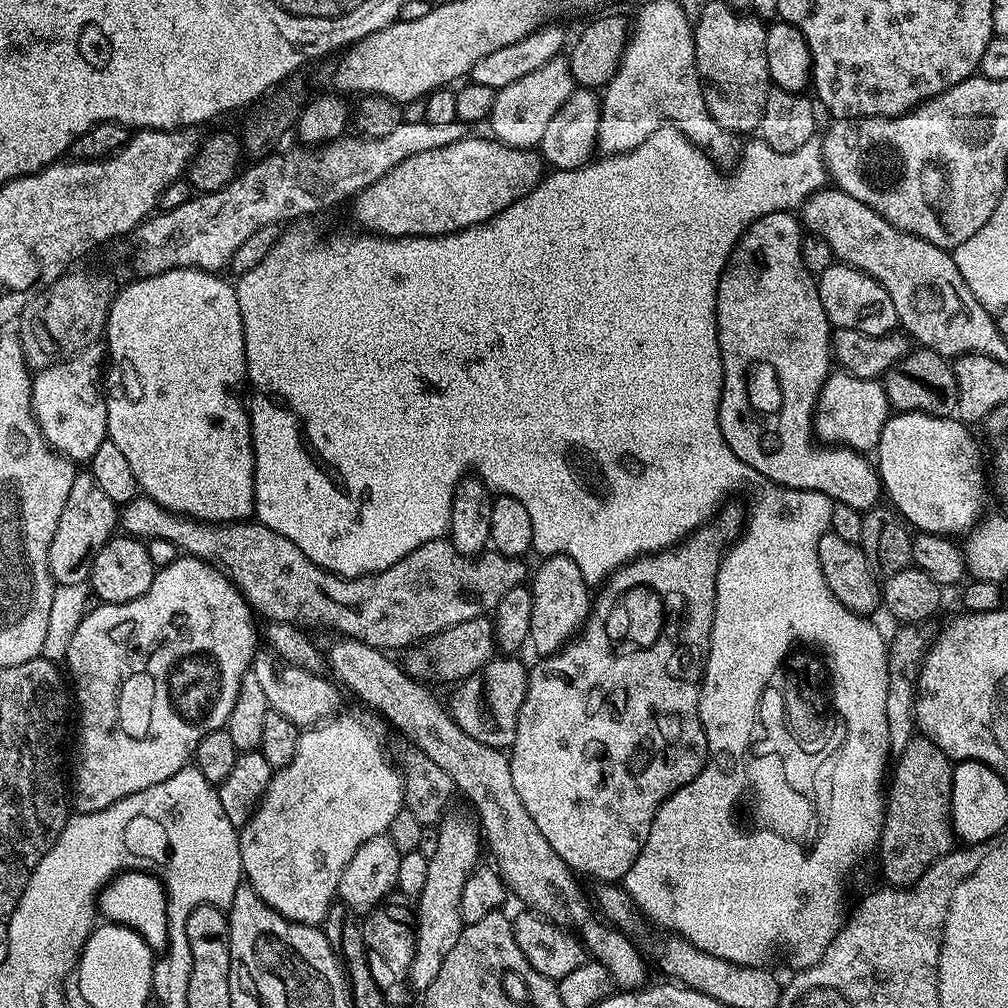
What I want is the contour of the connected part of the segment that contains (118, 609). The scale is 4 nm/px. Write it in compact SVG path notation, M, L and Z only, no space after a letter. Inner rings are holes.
M184 554L184 555L181 555L181 556L180 556L180 557L179 557L179 558L180 558L180 559L181 559L181 560L176 560L176 561L174 561L174 562L173 562L173 564L168 564L168 565L166 565L166 566L165 566L165 568L164 568L164 565L163 565L163 567L161 567L161 568L160 568L160 569L159 569L159 571L157 571L157 574L156 574L156 577L155 577L155 578L154 578L154 582L150 582L150 590L146 590L146 594L142 594L142 598L134 598L134 599L133 599L133 600L131 600L131 601L130 601L130 602L126 602L126 603L125 603L125 604L106 604L106 603L101 603L101 604L100 604L100 605L99 605L99 606L96 606L96 607L100 607L100 608L96 608L96 609L94 609L94 607L93 607L93 608L92 608L92 609L91 609L91 610L88 610L88 611L87 611L87 612L86 612L86 613L84 613L84 616L83 616L83 617L82 617L82 618L81 618L81 624L80 624L80 625L79 625L79 626L78 626L78 628L77 628L77 629L76 629L76 631L75 631L75 632L74 632L74 636L73 636L73 637L72 637L72 638L71 638L71 639L70 639L70 646L69 646L69 650L68 650L68 654L67 654L67 657L66 657L66 665L67 665L67 664L68 664L68 672L69 672L69 673L68 673L68 672L67 672L67 675L68 675L68 676L69 676L69 677L70 677L70 680L71 680L71 676L70 676L70 675L72 675L72 680L73 680L73 682L74 682L74 683L76 683L76 692L75 692L75 688L74 688L74 700L75 700L75 703L76 703L76 700L77 700L77 702L78 702L78 703L80 703L80 733L78 733L78 734L77 734L77 736L76 736L76 773L74 773L74 774L73 774L73 776L70 776L70 804L71 804L71 807L72 807L72 808L73 808L73 809L75 809L75 811L76 811L76 812L77 812L77 813L80 813L80 814L83 814L83 813L85 813L85 812L101 812L101 811L102 811L102 810L106 810L106 809L107 809L107 808L109 808L109 807L110 807L110 806L114 806L114 802L118 802L118 801L119 801L119 800L121 800L121 799L122 799L122 798L126 798L126 797L127 797L127 796L129 796L129 795L130 795L130 794L138 794L138 790L146 790L146 786L156 786L156 785L157 785L157 784L158 784L158 782L166 782L166 778L170 778L170 774L178 774L178 770L182 770L182 769L183 769L183 768L186 768L186 767L189 767L189 764L190 764L190 761L191 761L191 760L192 760L192 759L193 759L193 756L194 756L194 753L195 753L195 750L196 750L196 747L197 747L197 746L198 746L198 742L202 742L202 738L206 738L206 734L210 734L210 733L211 733L211 732L213 732L213 731L214 731L214 730L218 730L218 729L219 729L219 728L222 728L222 727L225 727L225 725L227 725L227 722L228 722L228 719L229 719L229 718L230 718L230 714L231 714L231 711L232 711L232 709L234 709L234 704L235 704L235 702L236 702L236 699L237 699L237 698L238 698L238 690L239 690L239 689L240 689L240 687L241 687L241 686L242 686L242 682L243 682L243 681L244 681L244 678L245 678L245 676L247 676L247 675L249 675L249 672L250 672L250 669L251 669L251 666L252 666L252 662L253 662L253 659L254 659L254 657L255 657L255 656L256 656L256 655L257 655L257 652L258 652L258 649L256 649L256 638L257 638L257 642L258 642L258 624L257 624L257 628L256 628L256 624L255 624L255 622L254 622L254 621L252 621L252 616L253 616L253 617L254 617L254 609L253 609L253 607L252 607L252 605L251 605L251 604L249 604L249 603L248 603L248 601L247 601L247 600L246 600L246 599L245 599L245 597L244 597L244 594L243 594L243 592L241 592L241 591L240 591L240 589L239 589L239 587L237 587L237 585L235 585L235 584L233 584L233 583L232 583L232 581L231 581L231 580L229 580L229 579L228 579L228 577L227 577L227 576L225 576L225 575L224 575L224 573L223 573L223 571L221 571L221 569L220 569L220 568L219 568L219 567L217 567L217 565L216 565L216 564L215 564L215 563L212 563L212 562L209 562L209 561L207 561L207 560L199 560L199 559L198 559L198 558L197 558L197 556L191 556L191 555L189 555L189 554Z

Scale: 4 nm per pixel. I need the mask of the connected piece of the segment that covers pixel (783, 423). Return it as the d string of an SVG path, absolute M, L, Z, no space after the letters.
M775 212L758 218L740 236L736 249L733 250L728 265L724 267L722 278L718 282L718 294L716 295L716 329L718 330L718 346L722 358L722 370L724 371L724 389L720 395L720 429L722 438L726 438L726 446L734 450L737 458L746 466L753 468L765 481L782 488L795 488L798 492L821 492L826 494L837 504L854 506L861 510L877 507L879 496L882 496L880 473L874 467L873 461L863 452L856 452L852 448L839 446L821 446L814 439L814 417L816 415L816 403L820 397L820 391L834 368L834 329L826 310L822 306L820 297L820 285L817 277L807 268L803 261L803 246L806 239L806 229L799 215L792 212Z

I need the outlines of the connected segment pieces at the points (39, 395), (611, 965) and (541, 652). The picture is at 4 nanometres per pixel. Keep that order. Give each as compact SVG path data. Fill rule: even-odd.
M97 342L86 346L81 352L58 360L49 368L41 368L32 378L32 415L51 448L56 449L65 460L90 462L102 442L108 439L108 411L106 392L102 387L102 377L106 372L106 348Z
M336 638L329 648L326 648L327 667L336 674L335 679L341 685L346 684L360 699L365 700L374 709L375 713L382 712L386 719L396 728L401 728L410 739L413 740L415 747L420 750L426 758L430 758L435 765L446 770L455 784L455 791L460 796L468 796L470 803L476 807L475 815L478 817L478 827L482 833L483 843L492 850L496 858L494 866L499 872L500 877L508 885L508 891L513 897L517 896L521 900L523 907L528 910L535 909L539 915L545 918L556 918L556 915L563 910L564 904L572 904L568 912L572 915L572 920L577 924L578 935L586 949L587 955L596 960L612 975L612 983L620 990L635 990L645 983L644 980L644 960L640 957L640 952L636 949L636 944L631 940L631 935L625 934L620 928L605 922L603 919L592 920L588 913L588 908L580 904L584 900L584 892L580 889L577 873L569 868L558 854L554 854L554 846L542 838L542 830L538 830L538 825L534 823L534 818L530 818L526 806L522 806L522 798L518 798L518 790L514 790L514 774L510 774L510 756L507 751L491 748L466 734L466 730L459 728L452 719L449 709L444 708L436 701L431 690L424 684L419 684L416 680L411 680L394 661L391 660L387 651L366 646L366 642L349 640L347 638Z
M546 556L539 561L541 564L534 568L534 571L530 576L530 587L532 589L532 597L534 598L534 614L530 614L530 634L528 639L530 641L530 648L533 648L537 652L537 657L547 658L556 655L569 640L573 639L579 633L580 629L584 627L585 620L588 619L588 614L590 611L590 596L588 600L588 592L590 592L590 585L582 578L582 570L578 570L578 562L574 562L570 558L565 556Z

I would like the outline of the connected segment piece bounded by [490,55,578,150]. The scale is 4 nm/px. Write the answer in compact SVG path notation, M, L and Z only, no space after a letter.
M563 55L555 56L550 62L546 62L546 66L538 66L538 70L530 70L530 74L518 78L518 82L510 82L510 86L496 89L490 117L491 135L511 148L535 149L550 118L558 114L566 98L570 98L577 87L567 59Z

